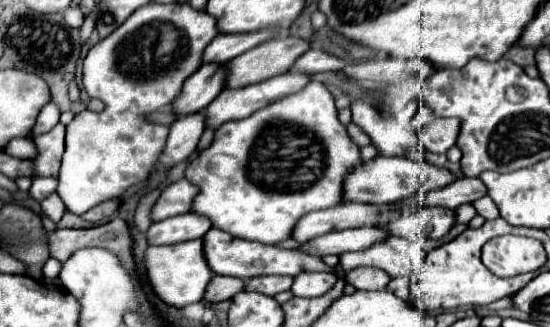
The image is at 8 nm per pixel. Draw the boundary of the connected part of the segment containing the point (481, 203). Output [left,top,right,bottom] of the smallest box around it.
[472,195,500,219]

